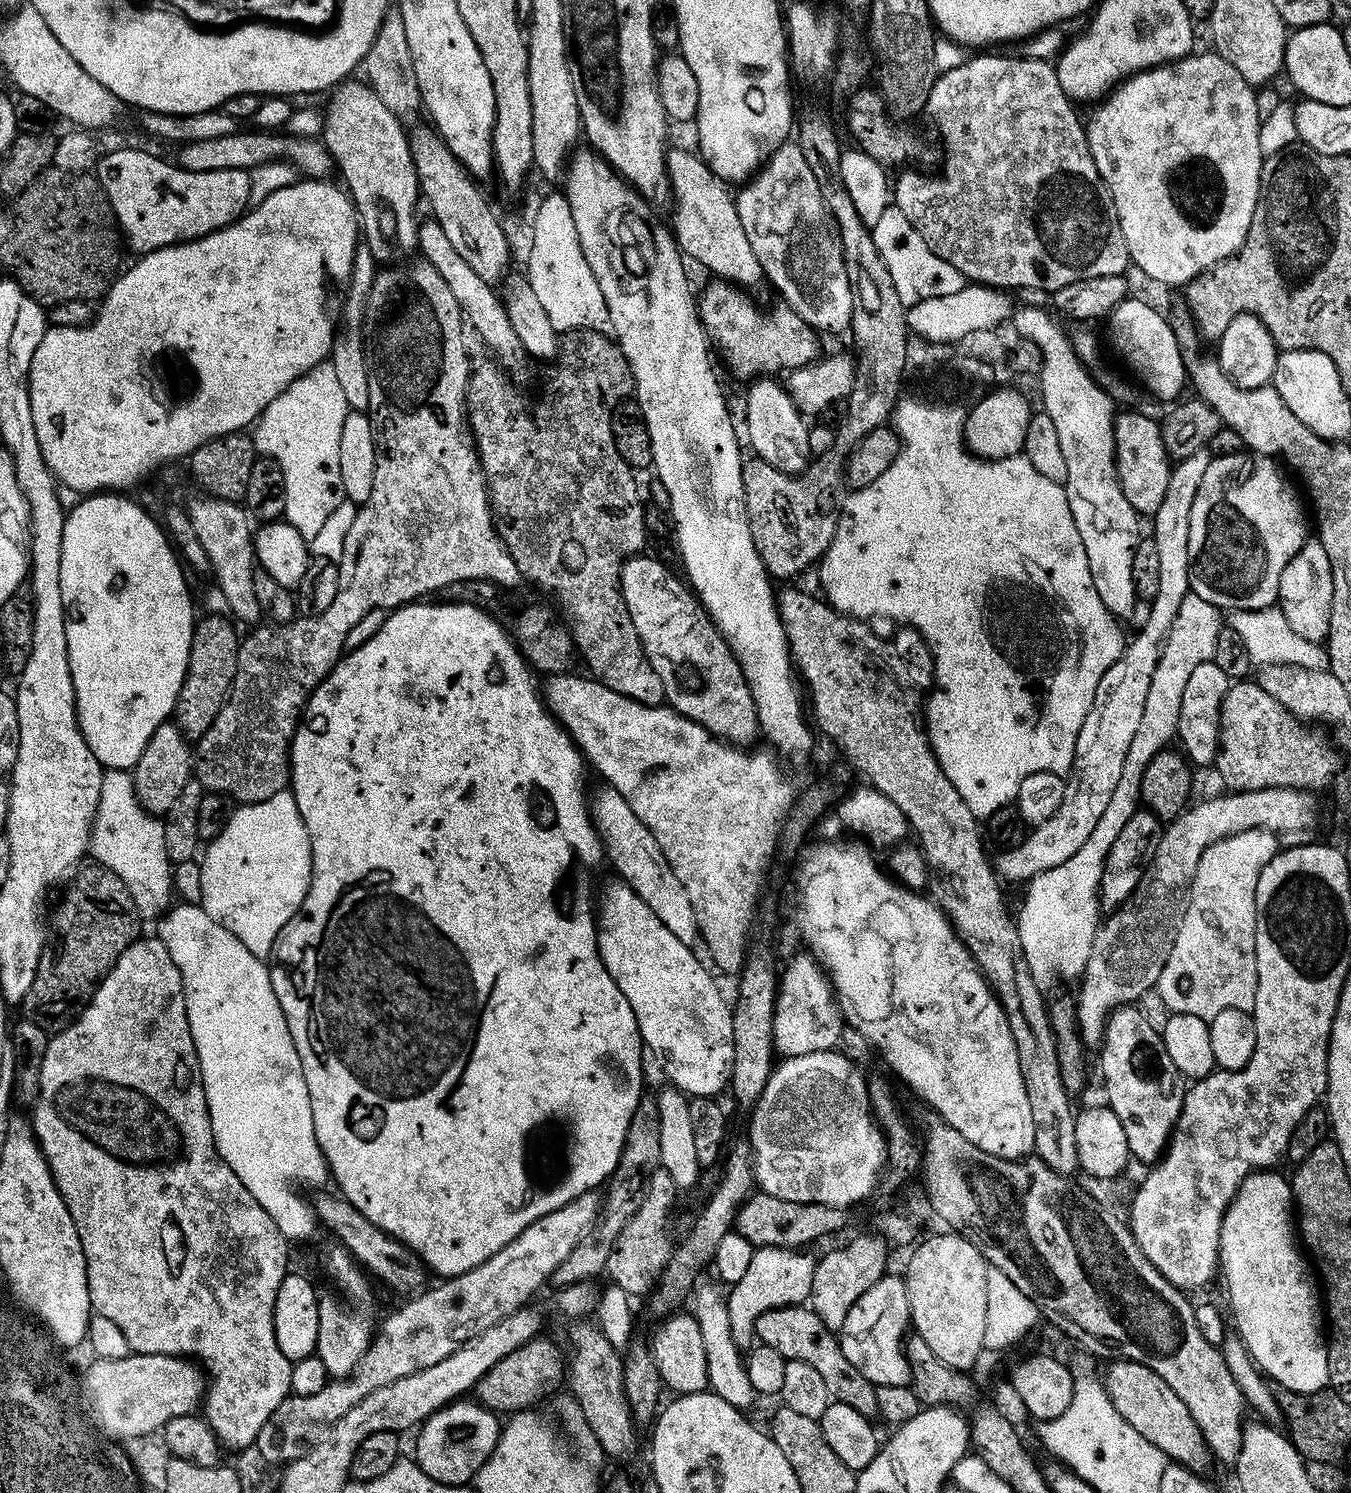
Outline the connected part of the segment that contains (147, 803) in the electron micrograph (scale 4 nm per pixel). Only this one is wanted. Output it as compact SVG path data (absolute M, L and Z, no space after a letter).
M170 720L161 723L151 735L150 742L146 744L142 756L132 770L136 797L146 812L154 816L164 816L164 813L171 813L177 807L190 778L190 770L192 768L193 771L194 768L194 752L191 752L190 747L192 746L188 738Z

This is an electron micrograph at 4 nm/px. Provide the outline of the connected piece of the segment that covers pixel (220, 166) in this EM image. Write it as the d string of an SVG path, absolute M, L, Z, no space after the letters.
M238 130L234 134L226 134L218 138L185 143L180 153L174 156L175 163L191 172L209 172L210 170L253 170L263 164L272 164L275 160L285 160L293 164L304 178L327 181L333 175L334 161L327 146L319 139L310 136L290 136L276 130Z

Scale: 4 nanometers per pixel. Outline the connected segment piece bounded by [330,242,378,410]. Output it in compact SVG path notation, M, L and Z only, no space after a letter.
M363 242L357 243L354 262L352 263L352 277L348 279L346 295L342 300L342 319L339 321L335 336L332 337L332 350L330 362L334 366L334 375L342 385L342 394L346 394L349 409L367 409L370 402L370 382L368 369L370 356L366 351L366 332L360 327L366 324L366 309L368 308L368 295L372 289L372 279L376 277L378 262L370 250L370 246Z

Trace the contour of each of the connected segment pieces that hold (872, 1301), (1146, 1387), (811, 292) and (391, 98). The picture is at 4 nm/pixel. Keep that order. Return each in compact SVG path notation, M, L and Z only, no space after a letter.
M886 1274L854 1306L846 1316L846 1322L839 1330L838 1339L842 1354L870 1383L877 1386L902 1386L913 1379L914 1368L908 1365L904 1353L904 1335L910 1332L912 1308L908 1304L908 1286L892 1274Z
M1116 1358L1109 1364L1112 1365L1102 1372L1102 1379L1110 1402L1114 1402L1114 1410L1118 1410L1118 1414L1122 1414L1122 1418L1130 1422L1130 1426L1134 1426L1134 1430L1138 1430L1146 1442L1158 1446L1169 1461L1197 1474L1203 1473L1203 1468L1212 1460L1213 1449L1204 1441L1202 1430L1194 1418L1190 1418L1186 1402L1182 1402L1182 1398L1178 1398L1178 1394L1174 1394L1174 1390L1170 1390L1170 1386L1166 1386L1158 1374L1154 1374L1154 1370L1138 1362Z
M785 143L782 149L784 164L788 168L759 169L750 182L735 193L738 218L742 218L742 230L754 246L754 254L762 266L767 283L772 283L780 291L779 299L789 304L809 326L824 332L847 333L852 327L852 287L846 274L844 252L840 249L840 234L836 231L836 219L828 209L824 195L820 193L814 170L806 162L802 150L795 143Z
M389 5L379 32L375 36L370 50L362 61L362 70L366 72L365 79L382 99L386 108L401 120L407 120L416 112L420 112L423 100L418 90L417 75L414 71L414 62L410 55L410 46L406 37L405 23L397 5Z

